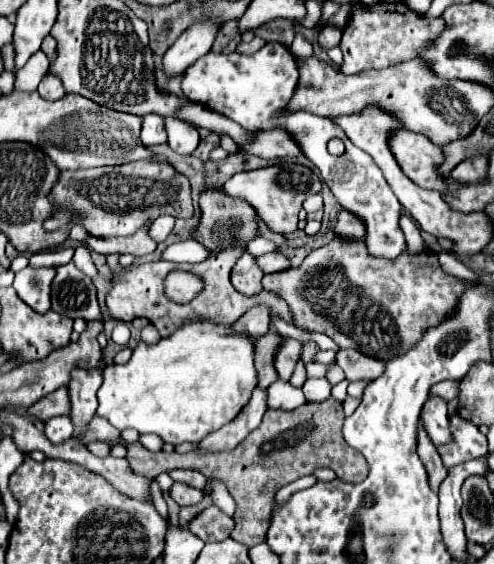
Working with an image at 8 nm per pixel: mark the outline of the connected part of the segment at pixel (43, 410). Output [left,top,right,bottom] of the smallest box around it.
[30,387,70,421]

